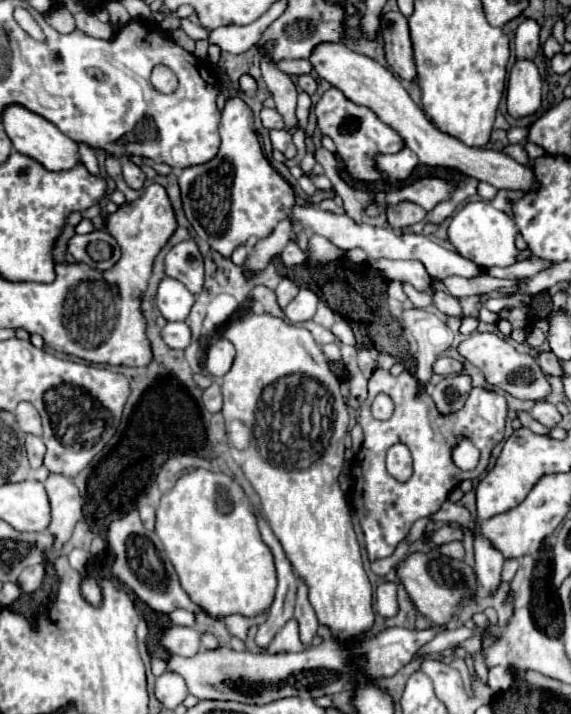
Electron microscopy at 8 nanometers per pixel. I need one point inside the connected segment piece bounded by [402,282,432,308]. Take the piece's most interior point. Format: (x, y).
(419, 299)

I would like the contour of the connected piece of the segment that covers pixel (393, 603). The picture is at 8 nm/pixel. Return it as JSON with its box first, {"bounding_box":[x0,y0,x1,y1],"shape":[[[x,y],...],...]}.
{"bounding_box":[376,582,398,618],"shape":[[[386,582],[376,590],[376,614],[382,618],[398,614],[398,588],[394,582]]]}

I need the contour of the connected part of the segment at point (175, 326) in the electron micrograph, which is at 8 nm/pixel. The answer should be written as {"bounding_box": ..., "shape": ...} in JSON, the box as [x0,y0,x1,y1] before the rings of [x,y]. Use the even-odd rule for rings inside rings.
{"bounding_box":[162,322,192,348],"shape":[[[168,322],[162,330],[162,338],[170,348],[186,348],[192,340],[192,332],[186,322]]]}

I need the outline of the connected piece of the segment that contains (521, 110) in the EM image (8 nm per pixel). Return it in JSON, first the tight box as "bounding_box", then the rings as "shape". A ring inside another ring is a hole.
{"bounding_box":[508,60,542,118],"shape":[[[516,60],[510,70],[508,88],[508,114],[512,118],[532,116],[542,106],[542,78],[534,62]]]}

